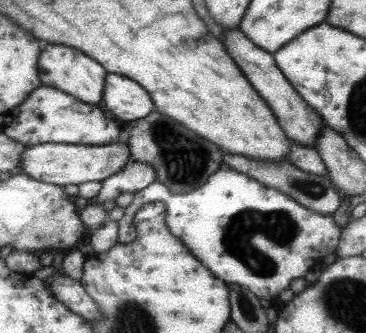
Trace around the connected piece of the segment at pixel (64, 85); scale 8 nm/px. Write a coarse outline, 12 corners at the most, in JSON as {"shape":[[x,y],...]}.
{"shape":[[51,44],[43,84],[101,102],[107,72],[81,50]]}

